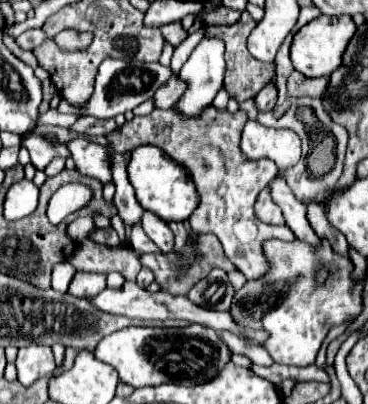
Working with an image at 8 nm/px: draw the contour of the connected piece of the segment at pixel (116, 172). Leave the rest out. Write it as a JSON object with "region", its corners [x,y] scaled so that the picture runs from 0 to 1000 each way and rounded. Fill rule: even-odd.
{"region":[[[299,376],[299,391],[304,391],[304,446],[310,446],[310,460],[315,460],[310,510],[321,520],[321,535],[337,550],[337,559],[359,564],[359,559],[380,554],[391,520],[386,520],[386,510],[375,505],[375,495],[364,485],[359,455],[348,450],[337,386],[315,381],[315,376]]]}

